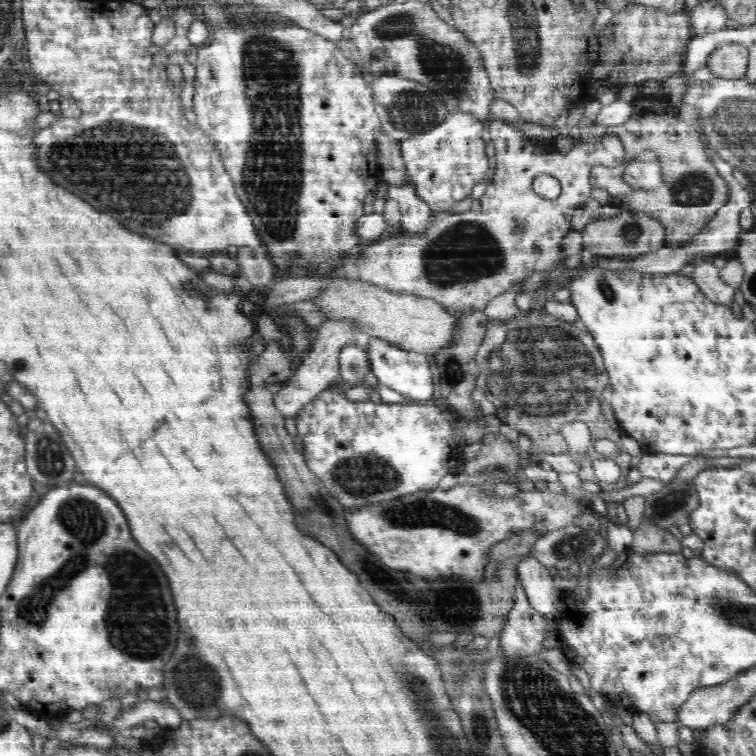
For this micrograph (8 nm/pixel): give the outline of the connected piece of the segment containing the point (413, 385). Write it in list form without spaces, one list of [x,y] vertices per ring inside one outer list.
[[[371,338],[366,346],[368,361],[372,373],[376,375],[380,386],[385,386],[399,392],[402,396],[408,396],[416,402],[426,402],[432,398],[434,392],[433,378],[426,354],[403,350],[402,347],[392,345],[380,338]]]

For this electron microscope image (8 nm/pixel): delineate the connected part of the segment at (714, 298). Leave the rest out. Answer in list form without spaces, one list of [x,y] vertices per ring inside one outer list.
[[[711,260],[698,263],[690,278],[712,302],[732,306],[734,300],[739,300],[736,298],[735,288],[720,279],[720,271]]]

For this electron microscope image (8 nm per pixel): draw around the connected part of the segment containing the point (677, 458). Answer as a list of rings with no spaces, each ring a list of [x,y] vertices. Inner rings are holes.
[[[644,452],[644,456],[635,464],[642,474],[642,478],[654,478],[665,483],[671,482],[677,472],[694,459],[695,456],[682,454],[649,454]]]

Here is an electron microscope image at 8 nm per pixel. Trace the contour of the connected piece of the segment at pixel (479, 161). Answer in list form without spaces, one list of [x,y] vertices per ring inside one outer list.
[[[451,113],[444,122],[419,135],[399,141],[401,155],[406,167],[404,186],[415,188],[420,200],[423,200],[434,214],[452,211],[456,202],[471,195],[472,188],[482,182],[488,170],[486,143],[482,133],[486,123],[472,114]]]

